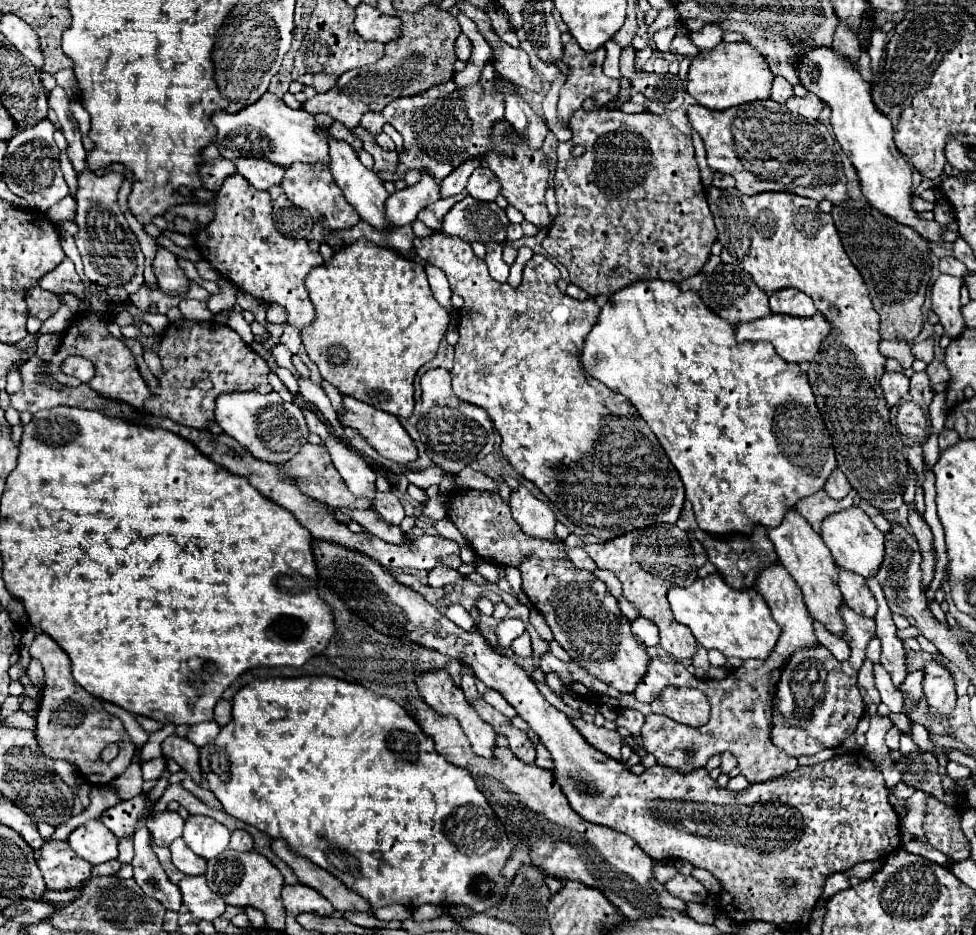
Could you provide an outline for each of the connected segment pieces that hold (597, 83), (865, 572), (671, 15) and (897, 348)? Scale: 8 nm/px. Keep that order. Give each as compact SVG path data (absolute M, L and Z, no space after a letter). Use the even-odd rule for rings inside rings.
M570 41L568 45L564 45L564 57L562 61L568 65L568 81L562 85L560 89L560 99L558 99L558 117L564 125L568 125L572 113L576 113L582 107L582 101L592 97L598 91L606 91L616 95L620 89L620 81L606 77L602 71L602 63L606 59L606 49L600 47L592 53L584 53L584 49L580 49L580 45L576 45L576 41Z
M850 507L850 509L842 509L838 513L828 515L822 521L820 535L822 535L824 543L828 545L828 549L832 551L836 565L840 565L848 571L854 571L862 577L876 575L876 571L882 563L882 557L884 557L884 535L882 535L882 531L876 529L876 525L870 521L870 517L862 509Z
M669 7L665 10L662 10L659 13L659 16L654 21L654 23L650 26L649 33L647 35L647 38L651 44L654 44L654 33L658 30L676 26L680 23L680 17L678 17L678 13L676 13L676 10L674 7Z
M882 341L880 343L880 353L884 357L896 359L904 369L908 369L912 365L912 361L914 361L914 355L910 353L908 343L904 343L904 341Z

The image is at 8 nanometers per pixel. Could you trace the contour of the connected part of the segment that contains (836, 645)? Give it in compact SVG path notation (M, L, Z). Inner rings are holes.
M814 621L814 633L818 637L818 643L824 645L826 649L832 651L832 655L838 659L838 661L846 661L848 655L850 655L850 649L848 649L848 643L842 639L842 637L834 637L834 633L828 633L824 629L824 625L820 625L820 621Z

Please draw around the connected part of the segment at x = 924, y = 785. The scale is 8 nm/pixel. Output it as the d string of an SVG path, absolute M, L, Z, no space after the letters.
M914 751L910 755L912 765L908 767L908 775L902 779L906 785L912 785L916 789L928 791L932 795L936 795L936 799L944 797L944 789L938 777L938 761L934 759L932 753L928 751Z

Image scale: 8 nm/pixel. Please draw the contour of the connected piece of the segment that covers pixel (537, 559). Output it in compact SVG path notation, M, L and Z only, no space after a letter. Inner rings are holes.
M520 537L514 551L522 557L518 569L522 573L522 587L530 603L546 617L554 639L582 669L588 669L596 679L614 687L620 693L634 693L650 665L646 647L632 633L630 621L620 611L618 601L608 593L606 585L592 573L572 565L564 549L532 537ZM574 593L576 597L564 597Z

